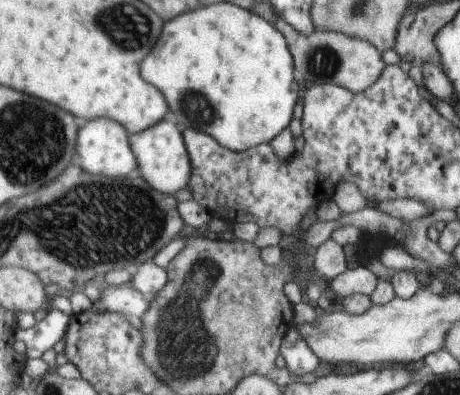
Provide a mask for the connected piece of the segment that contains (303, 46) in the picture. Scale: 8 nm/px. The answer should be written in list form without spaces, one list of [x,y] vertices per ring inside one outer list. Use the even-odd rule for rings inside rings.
[[[280,18],[274,26],[282,33],[290,47],[290,53],[296,63],[298,83],[331,83],[349,89],[352,93],[360,93],[382,75],[387,65],[382,60],[381,52],[367,41],[348,39],[347,35],[340,35],[340,32],[334,31],[315,30],[310,35],[302,35]]]

